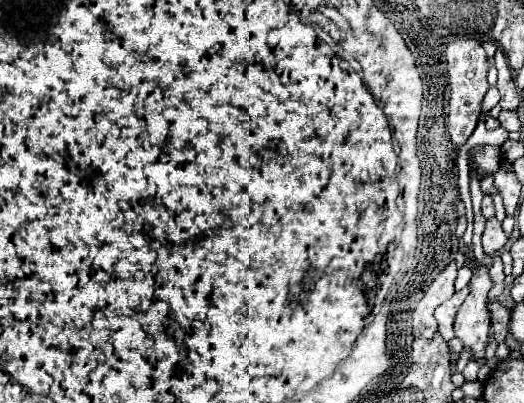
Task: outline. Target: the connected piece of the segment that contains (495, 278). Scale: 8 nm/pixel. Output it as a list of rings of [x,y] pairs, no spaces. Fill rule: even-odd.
[[[493,255],[493,263],[489,269],[489,275],[491,275],[491,281],[493,281],[493,287],[489,291],[489,299],[497,299],[501,293],[503,293],[503,279],[505,279],[505,273],[503,273],[503,263],[501,263],[501,257],[499,255]]]

